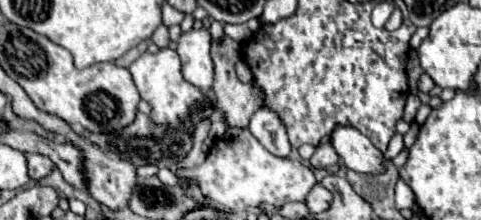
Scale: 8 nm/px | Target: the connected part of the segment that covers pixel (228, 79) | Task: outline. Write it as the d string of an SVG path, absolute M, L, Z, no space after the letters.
M211 22L209 34L211 34L211 58L213 58L213 64L215 64L213 92L215 92L215 98L217 98L217 108L221 108L227 114L227 124L229 126L245 128L249 124L249 116L253 116L253 112L263 106L265 94L261 92L261 88L255 82L243 84L243 82L237 80L235 64L237 64L239 54L241 54L241 44L235 42L233 38L225 36L221 22Z

